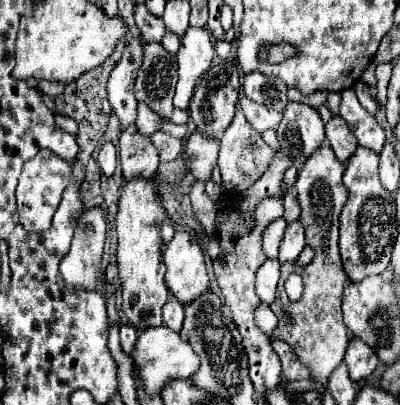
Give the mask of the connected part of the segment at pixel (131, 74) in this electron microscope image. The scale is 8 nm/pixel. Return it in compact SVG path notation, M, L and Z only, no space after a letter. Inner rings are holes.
M132 39L124 53L120 63L114 67L108 79L108 99L114 109L114 113L120 119L120 129L124 125L130 125L136 121L136 97L134 97L134 81L136 81L136 71L142 65L142 55L144 55L144 39Z

